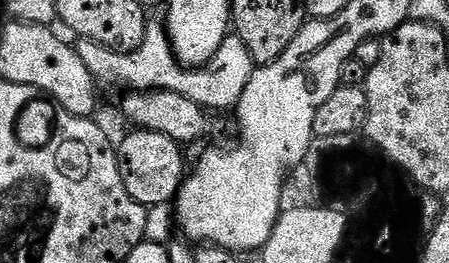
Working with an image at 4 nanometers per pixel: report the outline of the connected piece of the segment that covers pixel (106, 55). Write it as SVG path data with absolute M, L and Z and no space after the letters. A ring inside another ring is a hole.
M149 24L144 44L133 53L115 53L113 49L102 47L93 41L81 40L78 45L82 63L90 67L101 82L109 81L112 85L125 85L128 91L147 91L149 89L165 89L178 95L186 95L186 99L194 99L205 110L235 110L242 99L242 91L246 91L246 83L250 83L254 62L246 43L235 35L230 35L218 47L214 59L199 67L180 64L172 49L172 41L168 38L167 28L163 24Z

